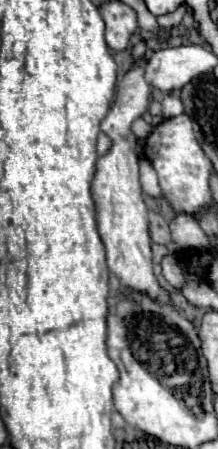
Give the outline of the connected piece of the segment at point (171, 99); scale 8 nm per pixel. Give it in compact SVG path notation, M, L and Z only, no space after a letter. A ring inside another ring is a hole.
M168 94L162 100L162 108L164 108L164 118L172 118L172 116L180 116L184 112L184 106L180 102L180 98L176 94Z

